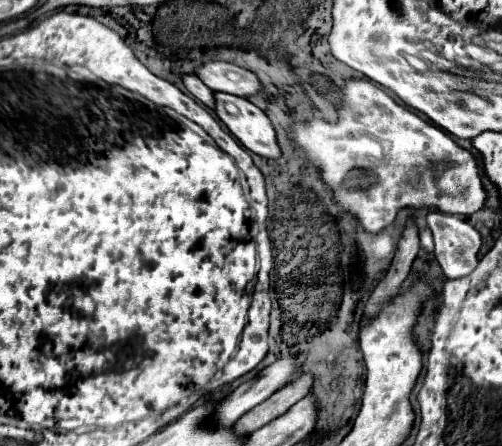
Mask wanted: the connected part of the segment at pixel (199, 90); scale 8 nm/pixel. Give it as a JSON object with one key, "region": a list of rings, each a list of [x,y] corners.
{"region":[[[184,74],[184,76],[182,76],[182,84],[184,84],[186,90],[188,90],[194,98],[198,98],[202,104],[206,104],[208,108],[214,108],[214,92],[212,92],[206,84],[202,84],[194,74]]]}

